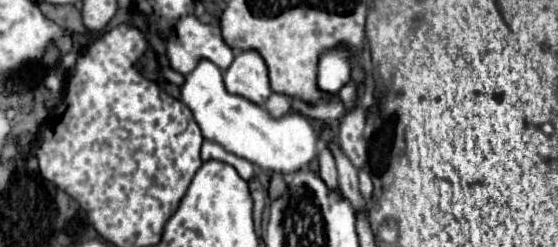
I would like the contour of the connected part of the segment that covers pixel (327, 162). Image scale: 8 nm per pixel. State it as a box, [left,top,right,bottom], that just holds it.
[318,150,340,190]

